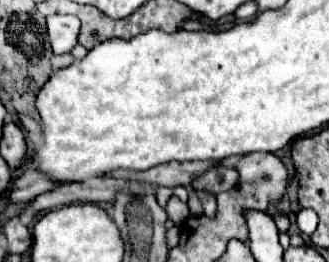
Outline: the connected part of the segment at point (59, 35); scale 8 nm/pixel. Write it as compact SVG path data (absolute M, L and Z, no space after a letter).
M49 16L47 18L47 34L55 54L71 52L77 44L79 34L79 18L75 16Z

